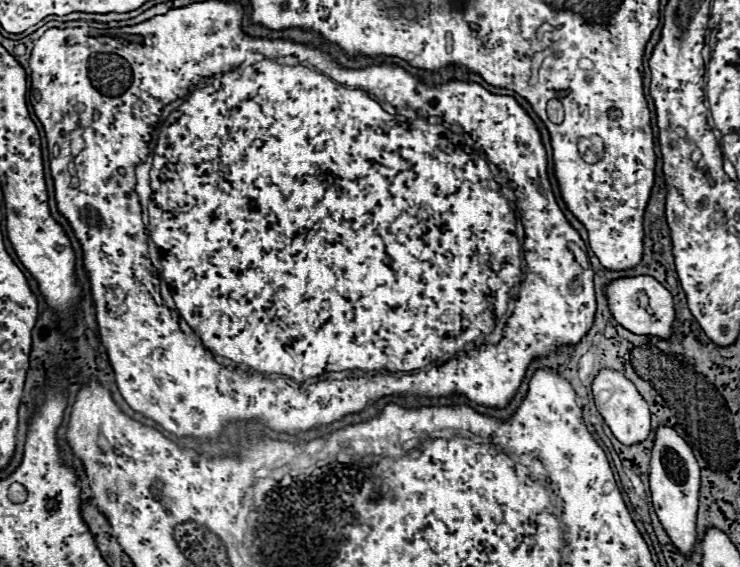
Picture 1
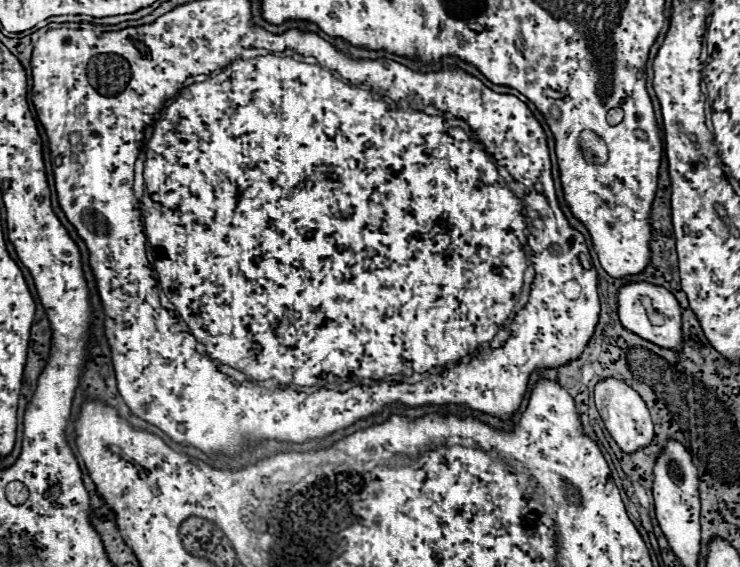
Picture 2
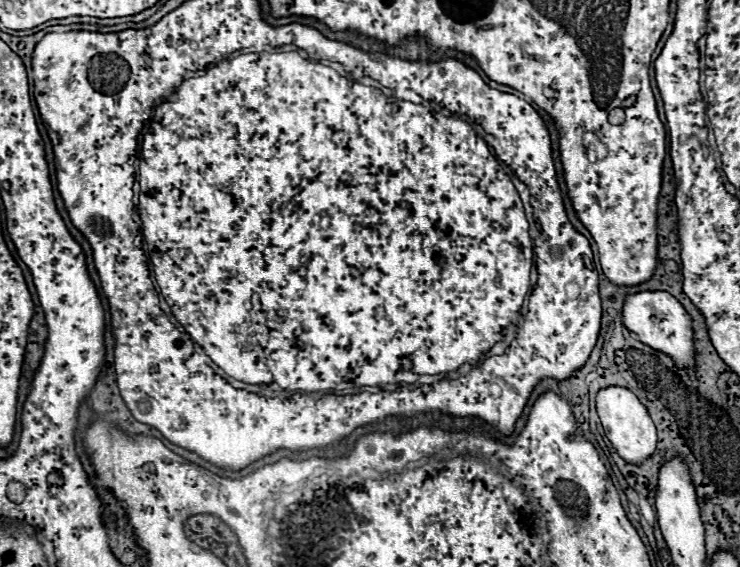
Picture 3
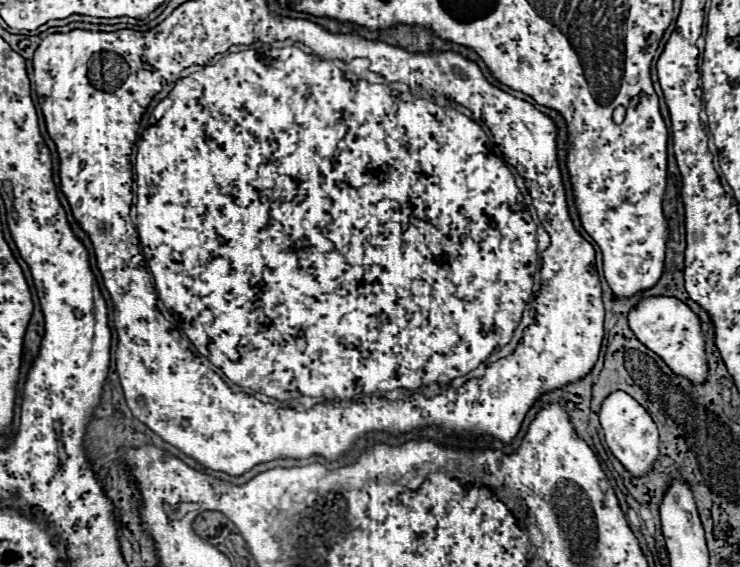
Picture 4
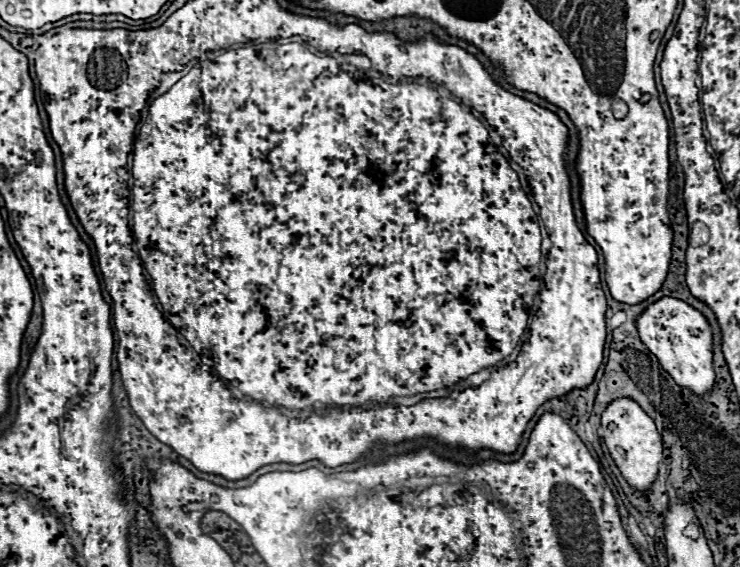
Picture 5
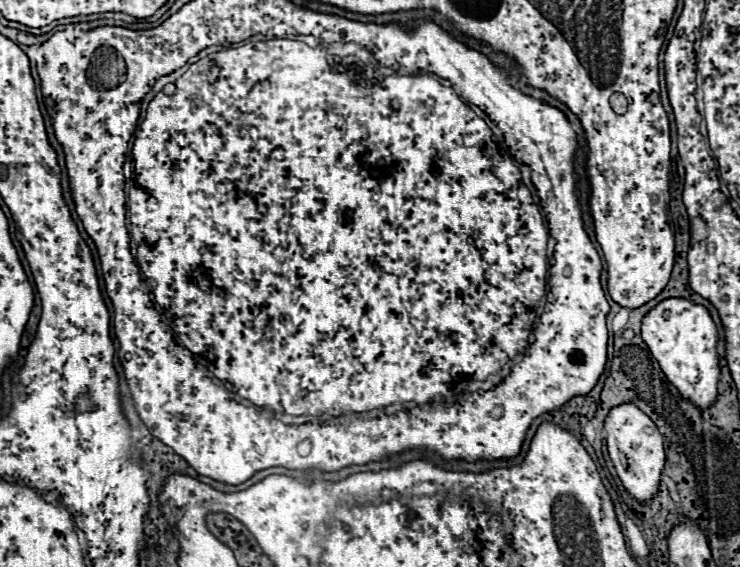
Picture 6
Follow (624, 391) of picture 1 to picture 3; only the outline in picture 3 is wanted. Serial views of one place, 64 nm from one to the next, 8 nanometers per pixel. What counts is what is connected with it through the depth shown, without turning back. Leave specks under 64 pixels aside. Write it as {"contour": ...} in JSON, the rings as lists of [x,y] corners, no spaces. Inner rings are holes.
{"contour":[[[620,386],[604,388],[598,392],[596,408],[606,436],[622,460],[626,460],[628,464],[642,464],[656,452],[656,426],[648,416],[646,408],[632,392]]]}

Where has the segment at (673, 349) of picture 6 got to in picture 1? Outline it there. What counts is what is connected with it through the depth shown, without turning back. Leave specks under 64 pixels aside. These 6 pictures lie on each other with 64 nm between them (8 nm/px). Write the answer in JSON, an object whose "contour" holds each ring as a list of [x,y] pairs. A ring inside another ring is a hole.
{"contour":[[[634,276],[634,278],[618,278],[610,286],[606,286],[606,296],[614,318],[630,332],[640,336],[656,336],[660,340],[670,340],[674,334],[676,310],[672,294],[650,276]]]}

